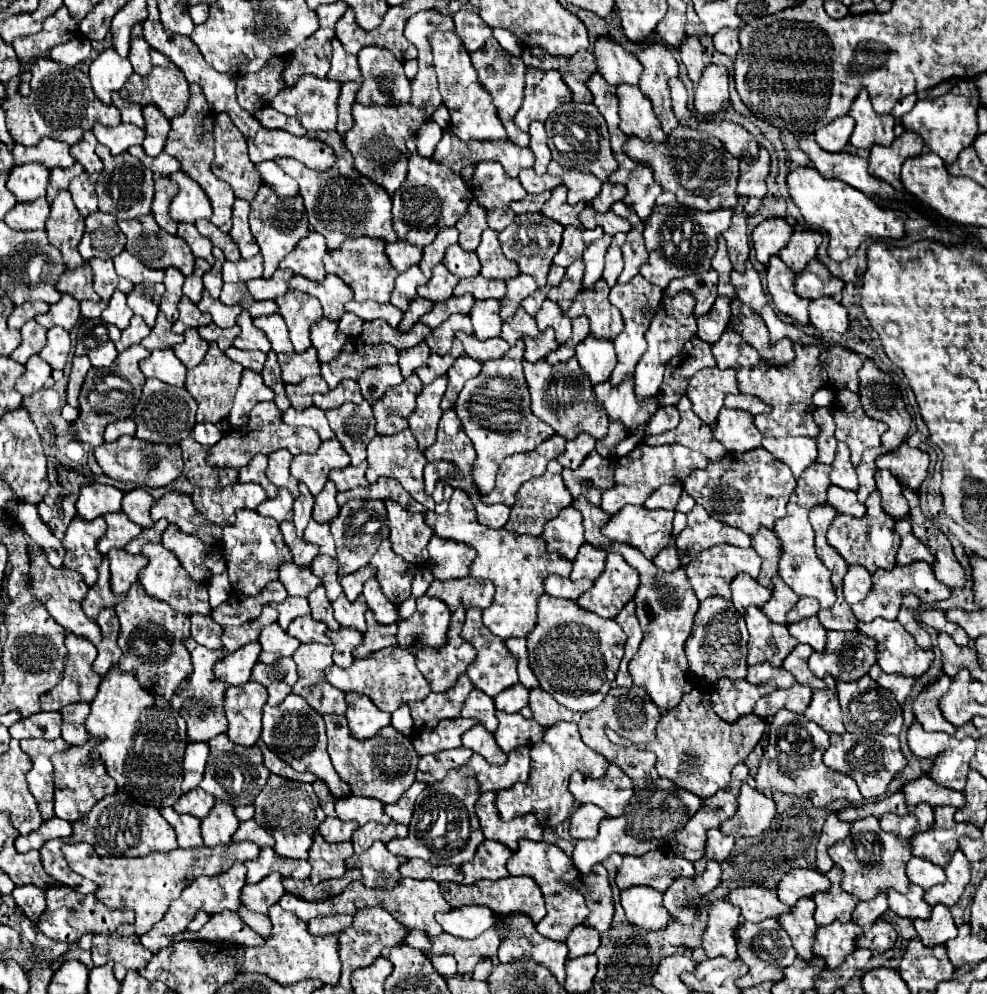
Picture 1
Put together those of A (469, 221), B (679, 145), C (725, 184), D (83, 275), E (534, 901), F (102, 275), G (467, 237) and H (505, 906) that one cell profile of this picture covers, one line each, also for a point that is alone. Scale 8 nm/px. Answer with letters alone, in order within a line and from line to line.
A G
B C
D
E H
F

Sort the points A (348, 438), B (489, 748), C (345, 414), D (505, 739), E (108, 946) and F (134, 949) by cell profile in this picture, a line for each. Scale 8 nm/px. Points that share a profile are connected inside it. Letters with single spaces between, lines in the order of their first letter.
A C
B
D
E F

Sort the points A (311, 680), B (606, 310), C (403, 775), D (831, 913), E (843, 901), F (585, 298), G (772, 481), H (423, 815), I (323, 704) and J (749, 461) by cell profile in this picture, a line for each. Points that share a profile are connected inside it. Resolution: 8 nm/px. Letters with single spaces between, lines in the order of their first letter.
A I
B F
C
D E
G J
H

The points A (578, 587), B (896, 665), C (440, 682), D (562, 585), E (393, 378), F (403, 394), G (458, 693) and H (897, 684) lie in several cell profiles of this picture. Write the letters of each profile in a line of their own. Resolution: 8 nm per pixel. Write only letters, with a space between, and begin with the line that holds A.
A D
B
C
E
F
G
H

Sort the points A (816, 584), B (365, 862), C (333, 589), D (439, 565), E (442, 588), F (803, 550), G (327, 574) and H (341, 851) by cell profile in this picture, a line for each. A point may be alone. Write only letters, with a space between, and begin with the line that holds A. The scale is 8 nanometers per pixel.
A F
B
C G
D
E
H

